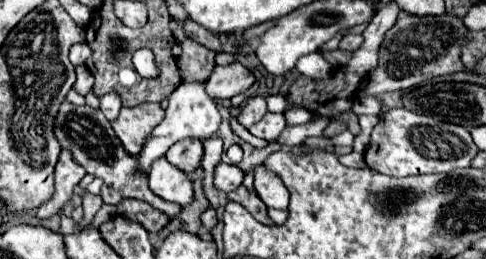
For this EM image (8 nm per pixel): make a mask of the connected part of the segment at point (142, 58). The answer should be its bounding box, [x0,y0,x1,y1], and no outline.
[133,50,159,78]

